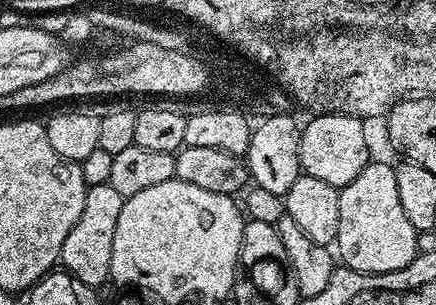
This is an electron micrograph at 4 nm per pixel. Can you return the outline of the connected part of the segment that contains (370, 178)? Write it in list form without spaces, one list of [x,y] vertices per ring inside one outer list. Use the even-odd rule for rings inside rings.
[[[369,162],[354,182],[340,189],[340,217],[334,248],[343,267],[353,268],[355,272],[402,270],[402,266],[418,254],[416,240],[418,234],[414,226],[410,226],[410,218],[406,218],[398,199],[398,178],[391,163]]]

